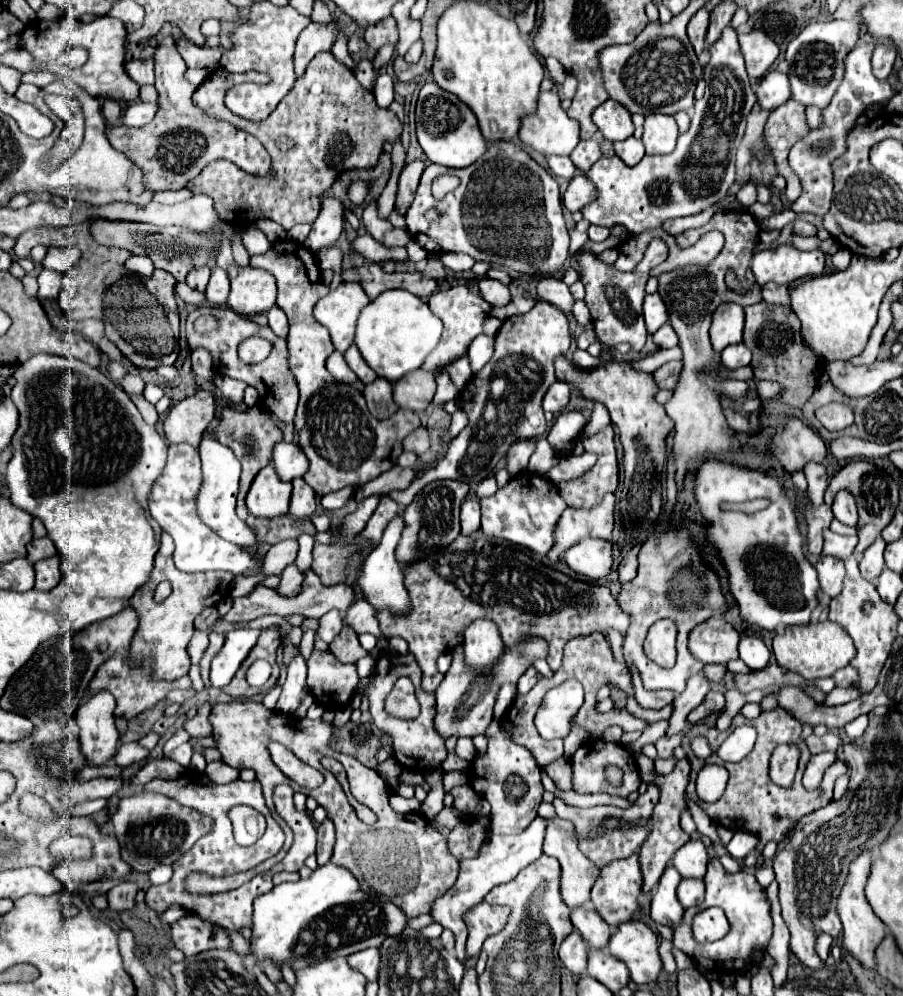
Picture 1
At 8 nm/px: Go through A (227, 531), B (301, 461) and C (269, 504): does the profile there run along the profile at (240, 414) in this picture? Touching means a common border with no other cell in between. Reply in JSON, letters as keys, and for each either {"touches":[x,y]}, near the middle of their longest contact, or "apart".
{"A":{"touches":[239,476]},"B":{"touches":[272,450]},"C":{"touches":[251,484]}}

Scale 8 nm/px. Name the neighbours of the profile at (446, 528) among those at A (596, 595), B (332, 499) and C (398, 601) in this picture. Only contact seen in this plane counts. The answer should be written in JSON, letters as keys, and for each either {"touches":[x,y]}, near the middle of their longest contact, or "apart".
{"A":{"touches":[433,551]},"B":"apart","C":{"touches":[399,538]}}

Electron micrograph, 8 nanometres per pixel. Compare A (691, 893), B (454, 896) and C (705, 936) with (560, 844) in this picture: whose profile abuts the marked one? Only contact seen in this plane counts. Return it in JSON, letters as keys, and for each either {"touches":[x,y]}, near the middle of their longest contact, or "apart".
{"A":"apart","B":{"touches":[545,835]},"C":"apart"}

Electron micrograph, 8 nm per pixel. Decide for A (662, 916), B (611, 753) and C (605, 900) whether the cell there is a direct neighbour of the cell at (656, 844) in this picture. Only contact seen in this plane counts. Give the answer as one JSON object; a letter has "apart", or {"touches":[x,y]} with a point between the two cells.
{"A":{"touches":[660,877]},"B":{"touches":[638,770]},"C":{"touches":[641,872]}}

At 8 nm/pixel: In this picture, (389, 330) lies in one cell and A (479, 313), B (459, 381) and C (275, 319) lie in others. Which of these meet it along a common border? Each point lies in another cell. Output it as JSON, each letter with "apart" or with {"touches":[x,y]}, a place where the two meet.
{"A":{"touches":[441,332]},"B":"apart","C":"apart"}

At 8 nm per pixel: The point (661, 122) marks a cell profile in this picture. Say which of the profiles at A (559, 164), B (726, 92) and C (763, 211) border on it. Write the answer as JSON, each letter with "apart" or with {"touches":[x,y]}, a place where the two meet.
{"A":"apart","B":{"touches":[666,153]},"C":"apart"}

